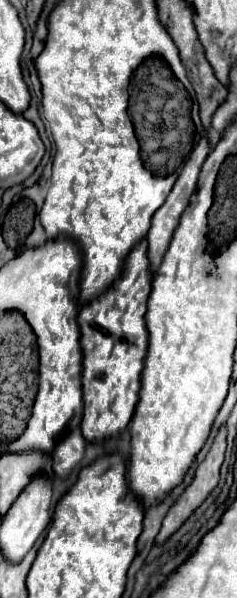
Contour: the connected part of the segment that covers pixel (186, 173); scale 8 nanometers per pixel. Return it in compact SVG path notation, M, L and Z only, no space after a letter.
M202 137L200 143L196 145L196 149L192 151L192 155L190 155L190 159L188 159L184 171L180 173L180 177L178 177L174 189L170 191L166 203L164 203L164 205L154 213L154 217L152 217L152 229L150 229L148 235L146 235L146 241L148 241L148 259L150 259L150 271L152 271L152 275L158 273L158 269L160 269L160 265L162 265L162 259L164 259L164 253L168 251L168 245L170 245L170 241L172 241L172 233L176 231L176 225L178 225L178 221L180 221L180 217L182 217L182 213L184 213L184 209L186 209L186 205L188 205L188 201L190 201L190 195L196 191L196 181L198 181L200 169L202 169L202 165L204 165L208 153L210 153L210 145L208 145L206 137Z

